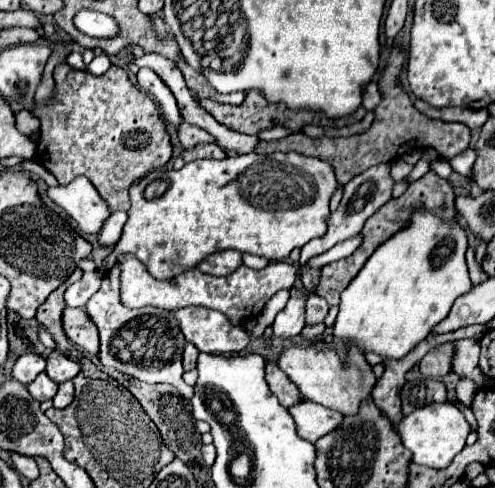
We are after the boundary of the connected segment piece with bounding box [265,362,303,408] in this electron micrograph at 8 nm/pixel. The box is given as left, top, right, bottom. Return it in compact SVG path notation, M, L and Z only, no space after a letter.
M267 362L265 372L267 372L265 380L267 380L271 392L279 398L279 402L281 402L285 408L289 408L289 406L293 406L295 402L303 400L301 394L299 394L299 390L297 390L297 386L291 384L291 380L279 370L279 366L277 366L275 362Z

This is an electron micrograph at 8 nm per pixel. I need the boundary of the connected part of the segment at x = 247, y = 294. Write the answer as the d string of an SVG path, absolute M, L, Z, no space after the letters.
M121 254L119 258L121 268L121 304L127 308L143 308L143 306L155 306L163 310L179 310L187 306L203 306L211 310L223 312L233 324L239 324L243 318L257 316L265 302L279 290L289 290L293 282L299 276L299 266L291 262L269 262L263 270L253 270L247 266L239 266L235 272L227 276L209 276L203 274L199 268L187 270L183 274L177 274L171 280L155 280L151 274L147 274L147 268L131 254Z

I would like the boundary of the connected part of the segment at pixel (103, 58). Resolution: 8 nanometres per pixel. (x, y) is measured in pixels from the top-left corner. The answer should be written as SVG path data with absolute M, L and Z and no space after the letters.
M97 54L97 56L95 56L95 60L87 66L87 70L89 70L91 74L95 74L95 76L101 76L103 72L107 72L107 70L109 70L109 66L111 66L109 56L107 56L107 54Z

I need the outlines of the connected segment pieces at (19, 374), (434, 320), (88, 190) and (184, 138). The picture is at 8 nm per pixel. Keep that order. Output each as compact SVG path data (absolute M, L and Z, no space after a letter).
M23 354L13 366L13 378L19 380L21 384L29 384L43 370L45 370L45 360L39 354L37 356L35 354Z
M417 210L409 226L383 242L341 292L333 330L339 354L345 356L345 340L385 358L403 358L411 352L433 326L447 318L455 298L471 288L465 252L467 232L457 220L445 222L429 210Z
M75 178L75 182L67 186L49 188L47 194L73 220L79 222L79 228L83 232L89 234L97 234L111 214L107 202L103 202L99 192L91 186L87 178Z
M183 122L179 126L179 140L181 140L183 148L191 148L191 146L197 146L197 144L203 144L203 142L215 142L215 138L207 130L193 126L189 122Z

